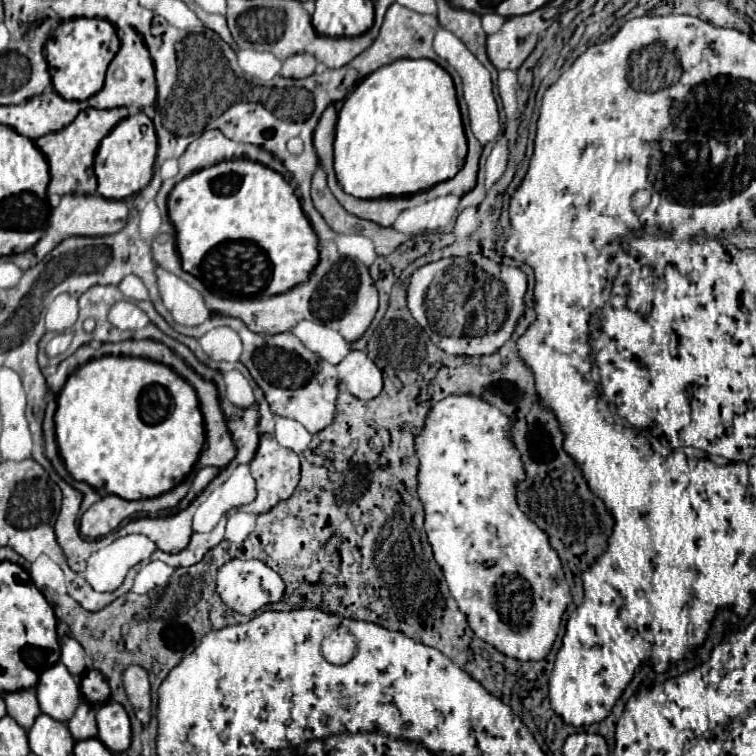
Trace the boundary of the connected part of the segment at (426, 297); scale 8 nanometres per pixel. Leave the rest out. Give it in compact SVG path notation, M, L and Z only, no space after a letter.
M477 254L477 266L469 260L459 258L441 258L417 268L411 274L407 288L407 304L411 316L419 326L429 334L433 344L447 354L465 354L465 356L483 356L493 354L501 344L513 334L517 318L523 314L523 296L527 290L527 278L519 268L497 264L481 254Z

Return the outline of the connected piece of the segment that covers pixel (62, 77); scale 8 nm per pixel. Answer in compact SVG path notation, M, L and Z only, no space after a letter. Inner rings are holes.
M73 18L59 24L45 46L53 88L65 100L87 100L103 88L109 62L119 50L119 38L111 22L101 18Z

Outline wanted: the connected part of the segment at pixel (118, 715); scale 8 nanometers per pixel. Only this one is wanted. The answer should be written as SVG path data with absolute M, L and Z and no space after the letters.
M107 702L97 710L97 738L113 752L125 752L131 744L131 722L121 704Z

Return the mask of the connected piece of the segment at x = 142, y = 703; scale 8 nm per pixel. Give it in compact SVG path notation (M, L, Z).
M129 666L123 672L123 686L127 698L135 710L137 720L147 726L151 720L151 692L149 692L149 676L139 666Z

